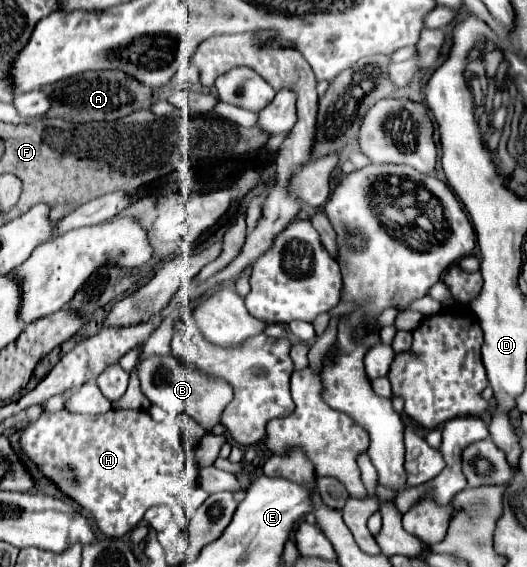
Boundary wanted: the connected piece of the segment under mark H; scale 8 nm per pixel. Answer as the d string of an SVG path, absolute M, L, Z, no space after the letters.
M59 410L53 414L43 412L39 420L31 422L19 434L21 434L23 450L41 468L41 472L49 476L59 486L61 492L65 492L81 508L91 512L99 530L113 538L121 538L127 532L131 532L137 526L137 522L143 518L145 510L151 506L157 506L157 504L183 506L187 498L187 484L197 482L193 448L185 446L181 436L179 440L175 440L175 446L171 446L165 440L165 426L155 422L149 416L149 412L109 410L97 416L71 414L67 410Z

